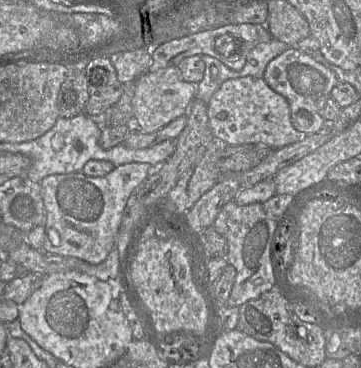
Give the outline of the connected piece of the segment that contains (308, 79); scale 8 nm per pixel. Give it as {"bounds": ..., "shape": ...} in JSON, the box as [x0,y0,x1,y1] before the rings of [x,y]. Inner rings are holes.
{"bounds":[263,46,339,135],"shape":[[[290,46],[267,64],[263,79],[271,89],[287,100],[292,125],[298,132],[308,135],[323,129],[325,121],[320,110],[325,107],[327,97],[339,82],[332,70],[318,63],[296,46]]]}

